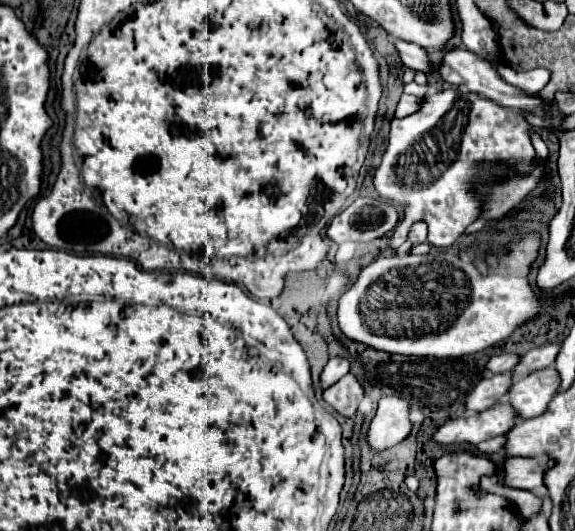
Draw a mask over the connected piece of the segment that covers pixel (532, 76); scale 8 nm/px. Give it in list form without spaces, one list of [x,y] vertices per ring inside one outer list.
[[[499,64],[499,66],[497,66],[497,72],[499,72],[499,76],[503,76],[503,80],[505,80],[507,84],[511,84],[511,86],[523,90],[523,92],[529,92],[529,94],[541,92],[541,88],[543,88],[543,86],[547,84],[547,80],[549,80],[549,74],[547,74],[543,68],[539,68],[539,70],[529,70],[529,72],[517,72],[517,70],[509,68],[509,66]]]

